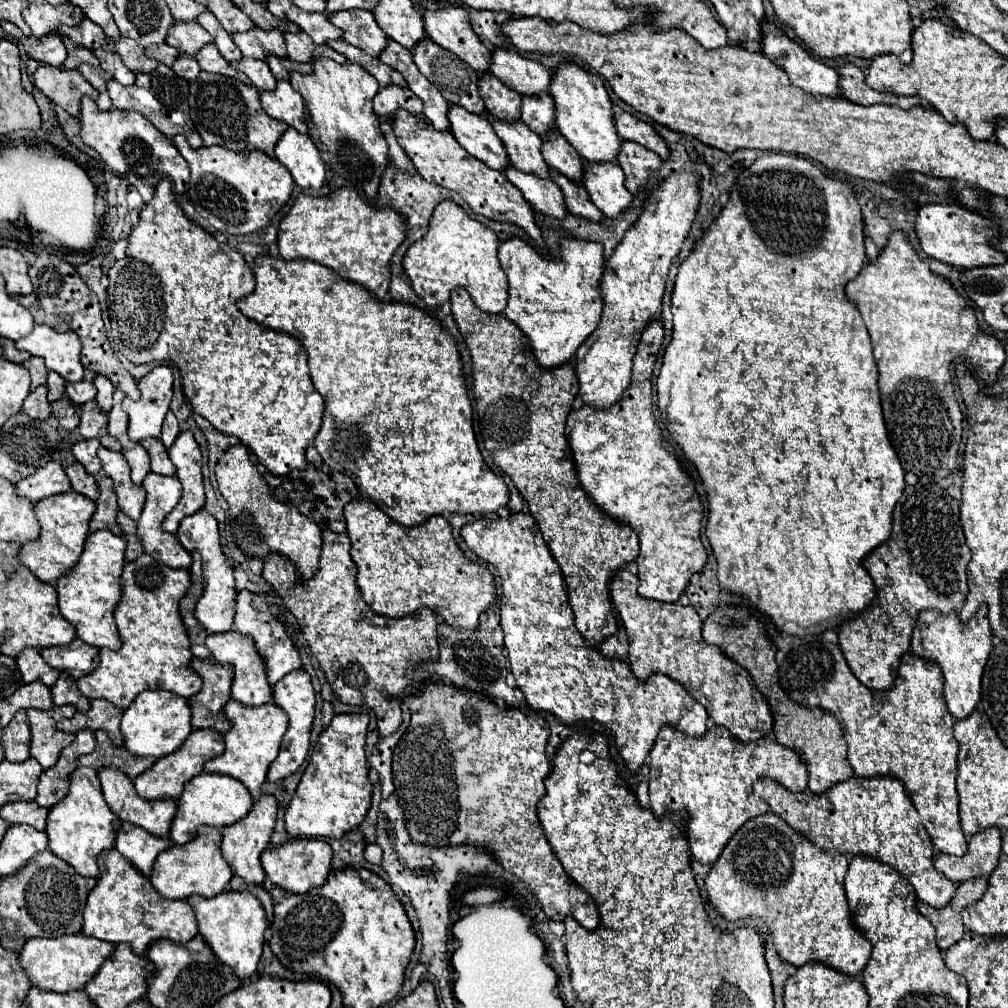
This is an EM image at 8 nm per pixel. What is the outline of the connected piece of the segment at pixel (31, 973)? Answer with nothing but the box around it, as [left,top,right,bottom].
[18,932,112,992]

